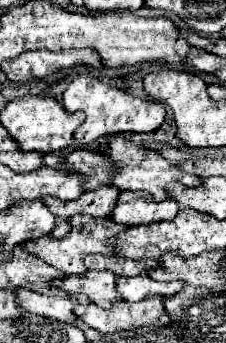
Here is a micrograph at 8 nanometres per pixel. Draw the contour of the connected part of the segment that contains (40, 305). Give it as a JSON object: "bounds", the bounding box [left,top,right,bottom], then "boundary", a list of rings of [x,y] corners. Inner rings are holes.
{"bounds":[17,289,77,325],"boundary":[[[19,289],[17,293],[19,293],[19,305],[23,305],[23,309],[27,313],[49,317],[49,319],[55,319],[55,321],[67,323],[67,325],[77,323],[77,315],[73,313],[73,303],[69,299],[39,295],[39,293],[31,293],[27,289]]]}

